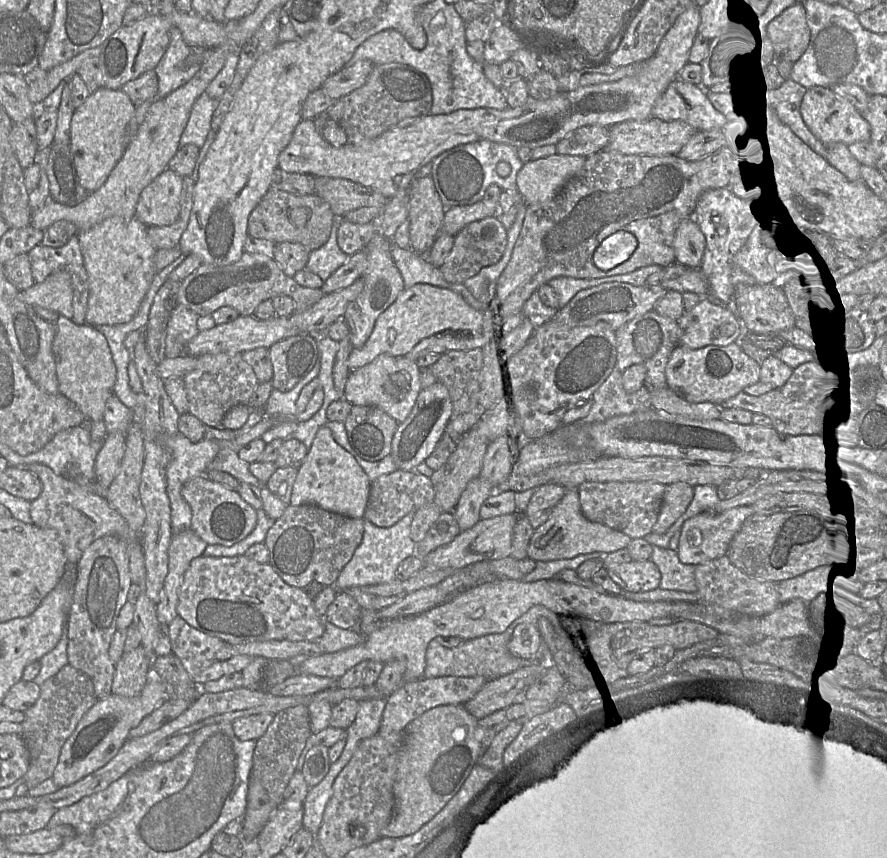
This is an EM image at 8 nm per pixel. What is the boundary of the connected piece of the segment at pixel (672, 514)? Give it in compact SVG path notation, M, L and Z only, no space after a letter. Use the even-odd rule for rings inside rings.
M677 482L665 488L662 506L653 532L665 534L678 518L687 510L694 497L693 486Z

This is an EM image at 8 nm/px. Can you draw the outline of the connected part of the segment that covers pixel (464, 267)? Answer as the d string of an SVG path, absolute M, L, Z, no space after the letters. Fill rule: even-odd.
M486 217L463 227L455 236L453 246L439 268L443 278L452 284L461 284L475 276L482 268L497 263L507 245L507 230L496 217Z

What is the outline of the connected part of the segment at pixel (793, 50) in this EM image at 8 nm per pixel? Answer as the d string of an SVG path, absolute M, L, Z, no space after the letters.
M803 2L787 7L770 24L775 56L796 62L806 50L810 40L806 10Z

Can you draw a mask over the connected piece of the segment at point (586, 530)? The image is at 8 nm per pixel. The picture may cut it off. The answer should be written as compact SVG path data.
M578 487L566 489L564 497L554 507L547 521L533 533L527 549L527 558L534 561L551 561L588 553L608 554L628 547L632 540L628 535L607 525L592 522L584 516Z

